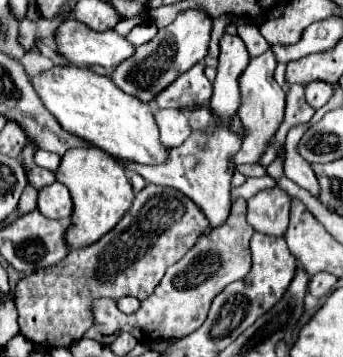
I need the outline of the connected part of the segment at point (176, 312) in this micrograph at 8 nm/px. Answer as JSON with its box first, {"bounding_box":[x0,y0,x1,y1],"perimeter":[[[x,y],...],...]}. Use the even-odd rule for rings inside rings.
{"bounding_box":[83,198,253,340],"perimeter":[[[237,198],[233,202],[233,210],[229,220],[197,240],[197,244],[177,262],[173,264],[161,282],[157,284],[155,292],[141,302],[141,308],[128,316],[123,314],[116,303],[109,298],[97,299],[93,302],[93,326],[85,332],[83,338],[99,340],[109,335],[133,332],[139,330],[151,338],[183,338],[197,330],[209,312],[213,298],[231,282],[241,280],[251,270],[251,252],[249,240],[253,236],[253,228],[245,222],[245,198]]]}

